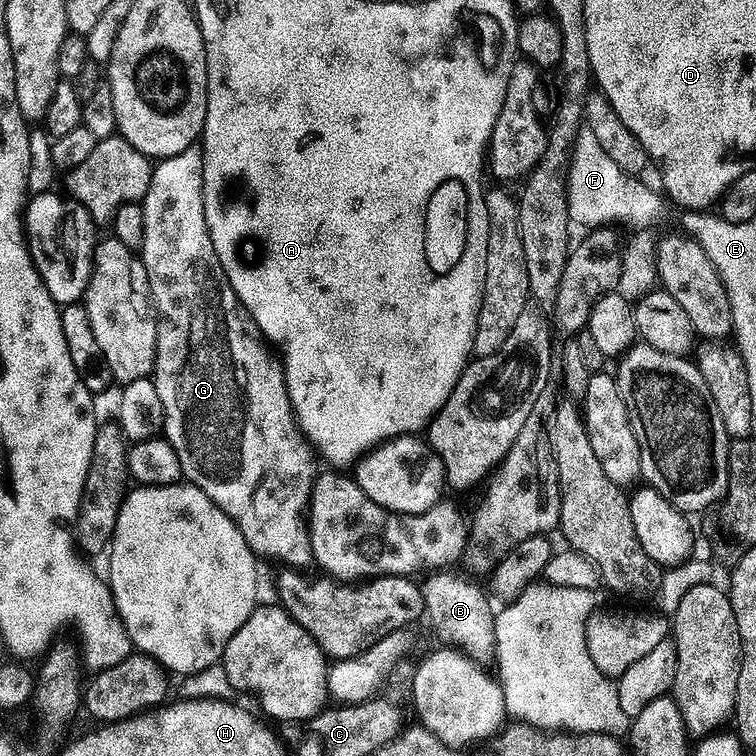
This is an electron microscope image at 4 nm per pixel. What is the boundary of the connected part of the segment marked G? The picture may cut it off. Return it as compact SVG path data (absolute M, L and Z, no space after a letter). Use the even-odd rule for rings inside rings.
M193 146L182 150L173 156L165 156L153 167L150 186L146 190L142 201L144 210L144 246L142 259L144 269L148 275L148 295L152 298L152 306L158 317L156 322L156 366L154 379L158 398L162 398L164 407L164 430L163 439L174 446L174 454L178 454L178 462L182 462L184 471L183 479L187 483L198 486L206 498L210 498L217 504L226 515L233 520L242 530L242 538L256 553L257 557L274 556L282 560L283 565L296 568L303 567L302 564L313 563L312 543L308 537L308 526L306 523L306 509L308 499L312 493L312 487L318 475L316 468L317 453L300 429L300 423L296 421L296 412L292 409L292 403L288 397L288 387L284 377L284 365L279 359L272 357L273 349L261 339L260 329L252 320L251 314L242 306L242 302L234 294L226 274L222 270L222 262L218 262L218 254L214 250L214 242L210 242L210 230L206 226L206 214L204 213L204 195L202 194L202 158L204 149Z

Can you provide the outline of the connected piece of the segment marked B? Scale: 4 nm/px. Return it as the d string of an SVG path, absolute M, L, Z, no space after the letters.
M432 570L419 585L424 616L432 623L439 643L463 650L477 662L488 662L496 651L496 617L494 608L488 605L483 592L476 584L471 584L464 576L452 572L456 570Z

